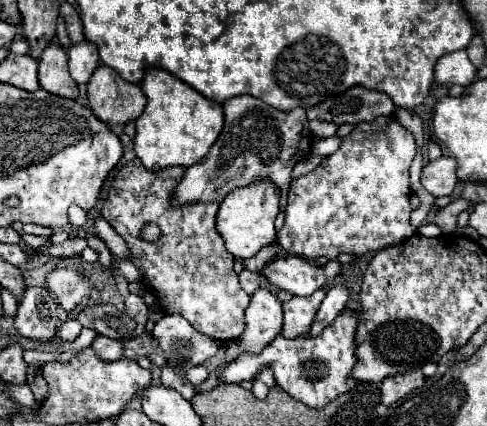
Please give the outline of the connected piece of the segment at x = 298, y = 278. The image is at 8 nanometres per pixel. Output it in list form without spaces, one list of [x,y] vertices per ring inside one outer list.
[[[277,255],[265,263],[261,275],[265,275],[271,285],[285,289],[291,295],[307,297],[321,287],[329,287],[339,269],[341,263],[337,259],[329,261],[325,267],[315,267],[297,255]]]

